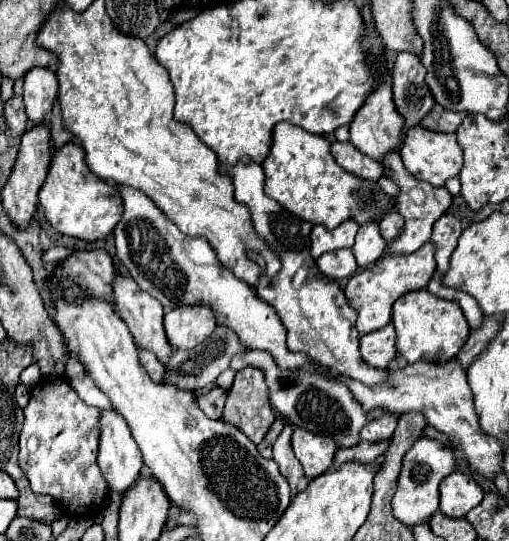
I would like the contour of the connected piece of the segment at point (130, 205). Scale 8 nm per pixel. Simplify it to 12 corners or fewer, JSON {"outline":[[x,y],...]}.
{"outline":[[118,187],[116,257],[166,311],[206,303],[250,349],[288,351],[276,311],[138,189]]}

